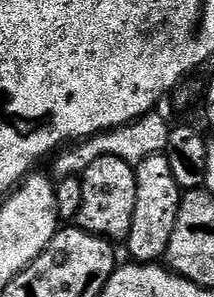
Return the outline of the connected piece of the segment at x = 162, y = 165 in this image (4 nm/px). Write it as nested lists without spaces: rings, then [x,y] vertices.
[[[165,153],[148,156],[136,166],[136,212],[132,212],[132,228],[124,239],[124,246],[138,264],[154,264],[165,259],[168,240],[172,240],[172,228],[176,228],[176,216],[180,212],[183,191],[172,176]]]

